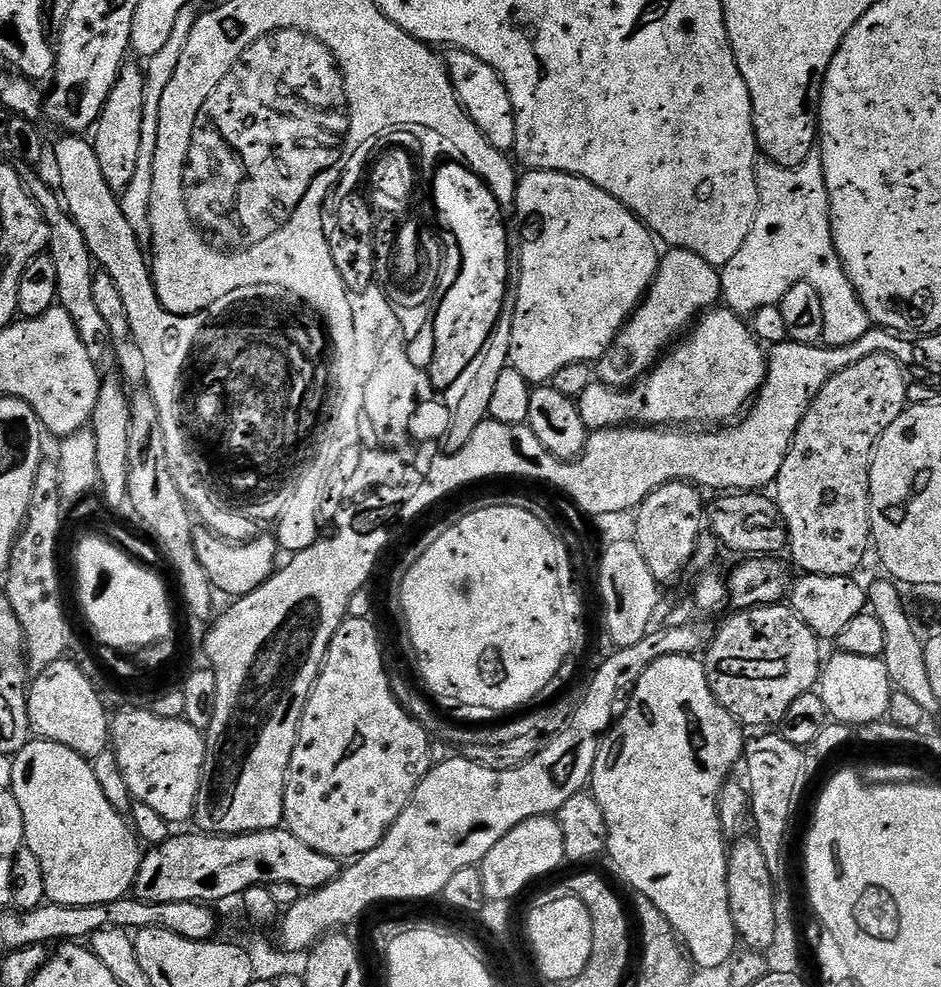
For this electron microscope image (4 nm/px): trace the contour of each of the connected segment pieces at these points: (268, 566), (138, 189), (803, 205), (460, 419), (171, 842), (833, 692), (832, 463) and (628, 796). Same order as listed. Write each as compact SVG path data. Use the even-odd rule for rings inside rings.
M196 526L192 530L192 541L194 554L198 554L198 562L202 570L206 570L213 589L217 593L225 592L228 598L239 598L258 590L258 586L266 583L278 567L277 537L272 534L252 539L247 543L237 543L224 539L205 526Z
M195 3L185 6L179 13L178 19L174 21L174 31L170 39L164 43L158 54L147 57L146 71L144 72L144 93L142 94L142 142L138 149L138 162L131 176L131 181L124 191L119 193L122 213L125 214L127 222L134 230L134 235L143 246L151 245L150 234L150 190L154 187L154 150L158 142L158 106L162 106L162 94L166 86L170 86L170 78L174 78L174 70L178 70L178 62L182 59L182 46L186 46L186 38L190 30L194 30L194 22L198 15Z
M813 150L806 162L793 168L778 166L773 160L757 159L756 185L760 201L754 226L750 229L746 242L742 242L742 250L738 250L738 254L734 254L734 258L730 258L730 262L719 269L723 303L737 316L751 318L758 310L762 310L762 306L779 304L790 286L798 286L798 282L810 282L810 286L814 286L814 290L818 290L822 298L823 343L830 348L841 348L850 346L850 342L858 342L858 338L862 338L862 334L869 332L874 325L870 314L866 314L866 306L862 306L832 241L830 194L826 188L819 151Z
M508 290L505 294L504 305L501 307L500 316L497 319L492 333L486 338L485 345L478 351L478 356L470 362L466 370L459 375L454 388L447 393L446 400L452 409L452 438L453 449L466 446L474 430L482 426L489 419L488 407L491 395L494 394L494 382L498 382L498 374L502 374L504 368L509 367L508 351L510 350L510 334L512 333L512 315L516 309L516 293Z
M283 826L261 832L242 833L237 836L195 835L173 834L166 842L149 847L143 853L140 869L136 875L135 899L155 904L194 900L212 906L215 905L215 900L228 900L231 896L240 898L246 890L256 885L275 886L278 884L289 884L299 888L301 893L307 894L317 892L322 886L334 882L334 878L338 878L342 871L341 861L326 854L318 854L318 850L310 850L306 842L294 838L294 834Z
M837 651L823 661L818 681L818 693L825 703L827 715L835 723L873 726L881 723L892 711L892 675L886 670L883 659L862 658L862 654Z
M870 354L870 358L862 358L862 362L854 362L854 366L846 366L846 370L842 370L838 374L834 374L834 378L830 378L830 382L826 382L826 386L822 386L822 390L818 390L818 394L812 397L812 405L808 407L806 410L806 418L802 418L802 422L798 426L798 430L794 434L794 442L790 446L790 450L786 454L786 462L782 462L782 470L778 470L778 478L776 479L774 485L774 499L776 505L778 506L778 510L782 514L782 518L784 519L784 525L786 526L786 530L788 531L788 546L787 551L789 553L792 552L792 560L797 564L799 571L801 573L808 573L810 575L828 575L828 576L851 576L855 577L857 575L859 568L864 564L864 555L867 552L870 552L870 545L873 543L872 538L872 515L870 514L870 474L869 470L872 469L872 456L876 452L876 444L880 440L880 435L887 430L890 426L890 422L894 422L894 418L898 418L900 415L904 413L904 409L909 407L908 398L907 398L907 390L910 383L909 377L904 377L904 368L905 365L901 363L901 361L894 359L890 354Z
M695 655L690 656L663 656L658 658L658 662L649 664L631 689L627 697L628 709L624 712L624 717L617 719L612 727L604 734L604 739L600 741L600 749L596 755L596 761L592 767L592 778L590 781L590 791L592 796L602 806L602 814L606 814L606 830L608 831L607 855L612 855L612 860L616 863L618 871L624 875L624 880L633 888L633 893L650 898L662 914L666 914L666 922L675 930L680 937L693 965L697 969L720 967L728 964L733 959L737 951L738 937L734 918L730 914L730 902L728 901L728 850L724 827L720 824L720 791L725 784L729 783L732 767L736 763L741 763L746 752L745 729L739 720L735 720L718 702L718 698L710 690L708 676L704 673L704 665Z

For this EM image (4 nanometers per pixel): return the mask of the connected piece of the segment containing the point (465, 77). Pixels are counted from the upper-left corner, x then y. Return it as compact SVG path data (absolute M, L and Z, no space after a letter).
M454 48L447 54L448 77L454 86L456 96L460 99L464 113L474 122L474 126L478 126L478 130L482 130L482 134L486 134L486 142L490 142L494 150L511 153L516 146L516 119L510 94L502 78L494 70L494 66L486 66L482 58L474 58L474 54L466 50Z

